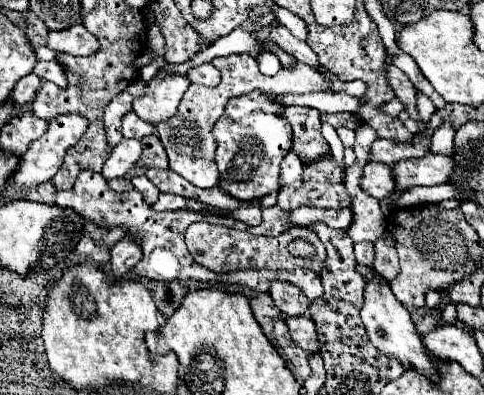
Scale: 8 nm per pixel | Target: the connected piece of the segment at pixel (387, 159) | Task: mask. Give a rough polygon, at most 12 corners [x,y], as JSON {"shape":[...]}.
{"shape":[[421,136],[413,142],[375,140],[369,162],[389,168],[397,160],[419,158],[429,150]]}

